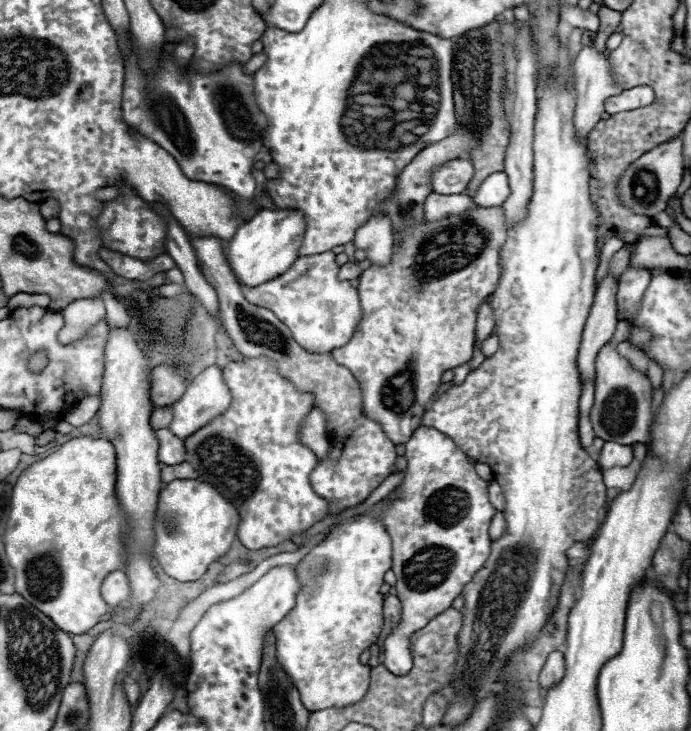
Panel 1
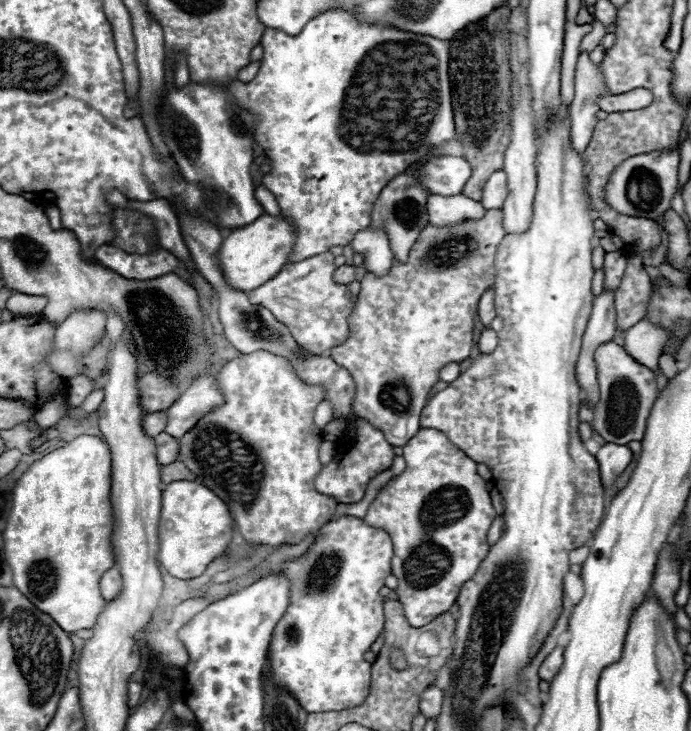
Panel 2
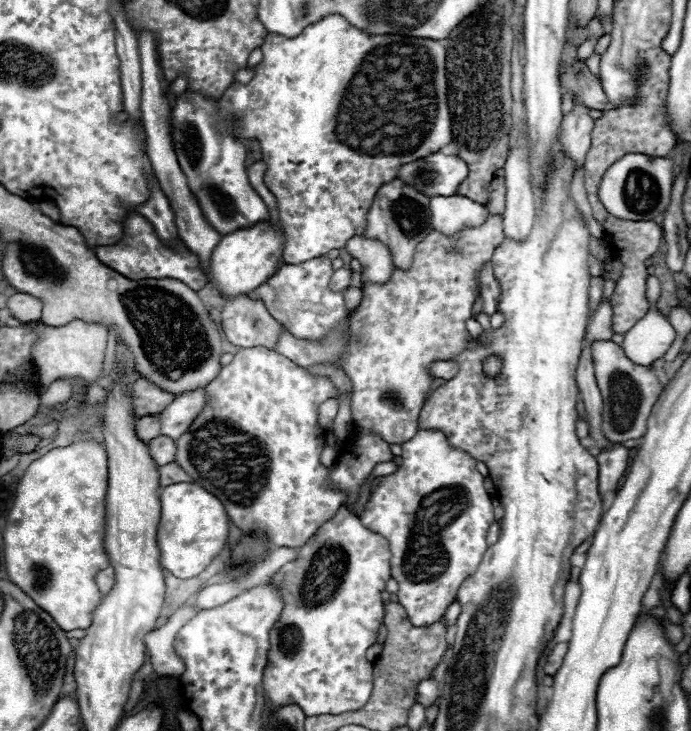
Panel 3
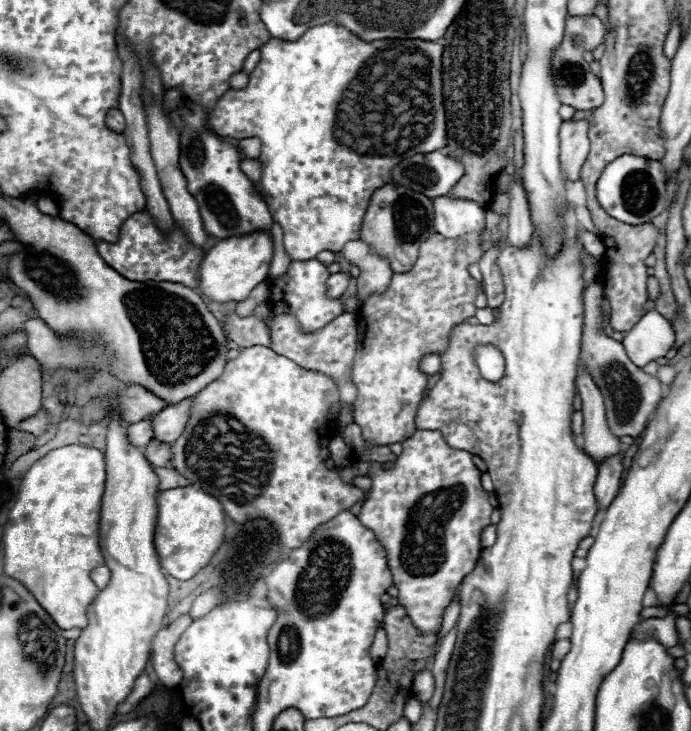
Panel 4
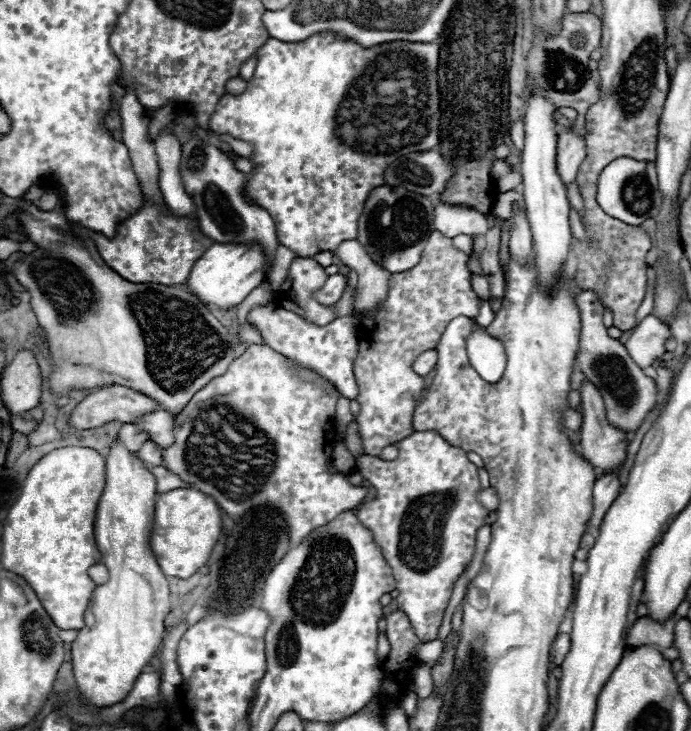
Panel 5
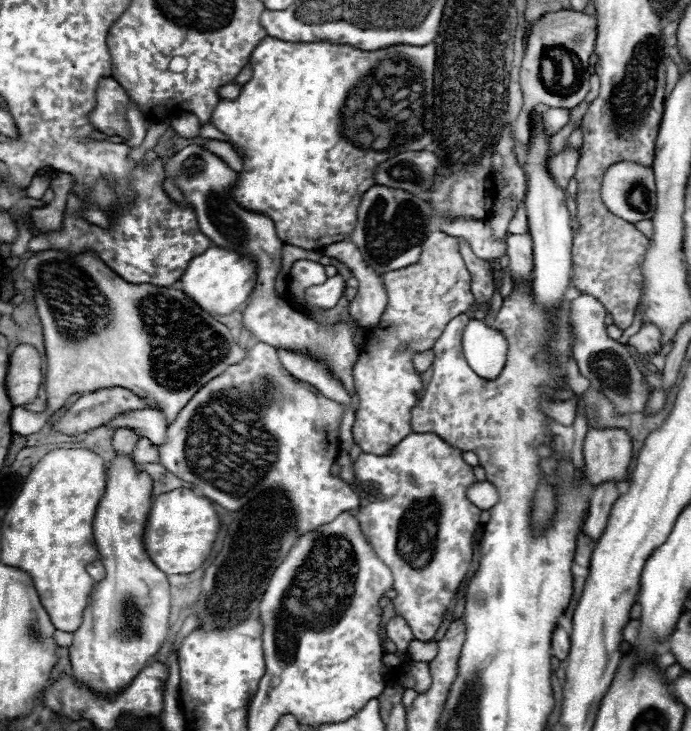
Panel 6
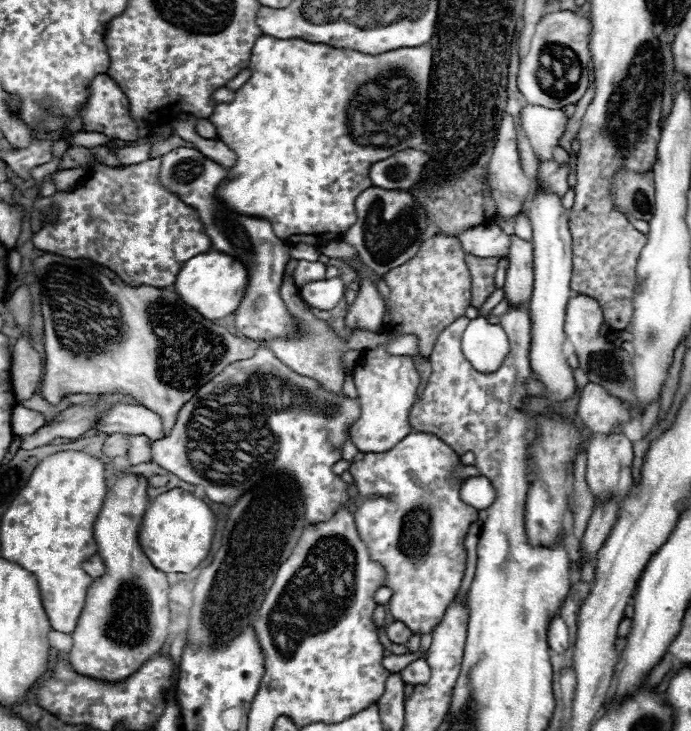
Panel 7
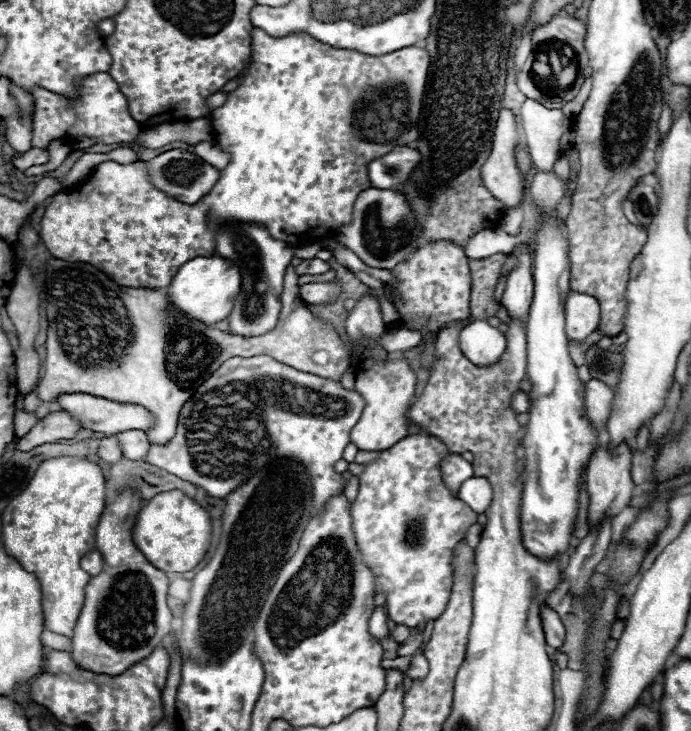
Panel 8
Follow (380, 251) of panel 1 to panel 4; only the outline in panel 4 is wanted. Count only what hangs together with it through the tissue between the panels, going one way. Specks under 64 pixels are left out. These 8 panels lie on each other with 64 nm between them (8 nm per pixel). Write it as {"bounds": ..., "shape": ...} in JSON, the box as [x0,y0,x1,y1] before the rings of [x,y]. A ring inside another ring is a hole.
{"bounds":[340,240,392,306],"shape":[[[352,240],[346,242],[344,248],[340,250],[342,256],[360,268],[360,276],[358,276],[358,302],[360,306],[366,302],[366,298],[370,294],[384,294],[384,290],[388,288],[388,282],[392,280],[392,270],[388,260],[378,258],[368,244],[364,244],[362,240]]]}

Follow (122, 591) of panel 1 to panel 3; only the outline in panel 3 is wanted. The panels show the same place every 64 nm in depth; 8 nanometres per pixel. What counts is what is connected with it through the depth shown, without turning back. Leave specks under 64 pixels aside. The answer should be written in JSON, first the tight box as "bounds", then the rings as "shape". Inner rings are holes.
{"bounds":[96,566,114,594],"shape":[[[110,566],[104,568],[104,570],[100,570],[100,572],[96,574],[96,584],[98,584],[100,592],[106,594],[106,592],[112,588],[112,584],[114,584],[114,570],[112,570]]]}

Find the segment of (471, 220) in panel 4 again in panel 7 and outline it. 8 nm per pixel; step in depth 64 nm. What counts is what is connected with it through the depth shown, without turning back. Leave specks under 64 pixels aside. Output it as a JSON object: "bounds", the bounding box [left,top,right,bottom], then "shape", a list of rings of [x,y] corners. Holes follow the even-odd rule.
{"bounds":[458,226,510,258],"shape":[[[476,226],[466,230],[458,236],[466,254],[476,258],[494,258],[494,256],[508,256],[510,250],[510,236],[504,234],[498,226]]]}

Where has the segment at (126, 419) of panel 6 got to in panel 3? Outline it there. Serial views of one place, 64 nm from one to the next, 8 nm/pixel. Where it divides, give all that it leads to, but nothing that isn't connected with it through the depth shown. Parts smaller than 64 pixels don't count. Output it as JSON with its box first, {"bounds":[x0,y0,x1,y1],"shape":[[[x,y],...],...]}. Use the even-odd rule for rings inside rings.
{"bounds":[160,388,206,440],"shape":[[[204,388],[178,396],[172,404],[168,404],[160,412],[160,434],[172,440],[180,438],[188,430],[196,414],[204,408],[204,404],[206,404]]]}

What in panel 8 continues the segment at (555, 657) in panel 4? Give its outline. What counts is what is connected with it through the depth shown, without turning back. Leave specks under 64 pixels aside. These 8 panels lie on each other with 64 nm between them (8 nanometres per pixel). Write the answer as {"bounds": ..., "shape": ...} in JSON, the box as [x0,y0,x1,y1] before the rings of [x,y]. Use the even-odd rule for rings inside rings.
{"bounds":[540,606,566,648],"shape":[[[542,606],[540,608],[540,614],[542,614],[542,628],[544,628],[544,638],[546,642],[552,646],[552,648],[560,648],[562,642],[564,642],[564,636],[566,636],[566,628],[564,624],[560,622],[558,614],[548,608],[548,606]]]}

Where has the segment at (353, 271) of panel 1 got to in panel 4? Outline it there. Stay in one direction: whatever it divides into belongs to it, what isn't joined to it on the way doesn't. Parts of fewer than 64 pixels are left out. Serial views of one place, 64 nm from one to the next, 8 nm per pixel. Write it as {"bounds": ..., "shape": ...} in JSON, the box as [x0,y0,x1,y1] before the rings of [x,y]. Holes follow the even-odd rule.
{"bounds":[326,272,350,298],"shape":[[[344,272],[330,274],[330,278],[328,278],[328,282],[326,282],[326,296],[328,296],[328,298],[340,298],[340,296],[346,292],[348,282],[350,282],[350,276],[344,274]]]}

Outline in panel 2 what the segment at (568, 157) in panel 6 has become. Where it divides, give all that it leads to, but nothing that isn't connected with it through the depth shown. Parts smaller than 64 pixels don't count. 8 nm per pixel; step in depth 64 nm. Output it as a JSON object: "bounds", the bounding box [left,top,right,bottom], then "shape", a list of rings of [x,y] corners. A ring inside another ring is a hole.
{"bounds":[568,52,608,154],"shape":[[[582,52],[578,58],[574,86],[576,86],[576,94],[574,94],[574,102],[568,110],[570,142],[578,154],[584,154],[584,150],[588,148],[588,142],[592,138],[592,130],[598,122],[596,112],[600,108],[596,106],[596,98],[608,96],[602,70],[600,70],[600,66],[594,66],[590,62],[588,52]]]}

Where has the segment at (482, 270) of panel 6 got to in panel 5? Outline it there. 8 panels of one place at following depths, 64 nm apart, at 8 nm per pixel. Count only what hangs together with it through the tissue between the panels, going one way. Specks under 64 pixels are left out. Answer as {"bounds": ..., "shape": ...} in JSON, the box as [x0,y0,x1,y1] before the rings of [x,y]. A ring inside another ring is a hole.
{"bounds":[472,274,490,300],"shape":[[[474,274],[474,276],[472,276],[472,290],[476,292],[476,296],[478,296],[480,300],[488,300],[488,298],[490,298],[488,280],[484,278],[484,274]]]}

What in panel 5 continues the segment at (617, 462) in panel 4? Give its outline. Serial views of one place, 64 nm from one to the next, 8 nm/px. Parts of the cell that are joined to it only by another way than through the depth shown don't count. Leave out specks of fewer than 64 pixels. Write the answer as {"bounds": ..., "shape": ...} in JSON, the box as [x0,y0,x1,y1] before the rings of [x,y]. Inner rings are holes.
{"bounds":[588,474,620,530],"shape":[[[606,474],[594,482],[594,494],[592,494],[594,510],[588,520],[588,530],[600,530],[604,514],[618,498],[618,494],[620,494],[620,480],[616,474]]]}

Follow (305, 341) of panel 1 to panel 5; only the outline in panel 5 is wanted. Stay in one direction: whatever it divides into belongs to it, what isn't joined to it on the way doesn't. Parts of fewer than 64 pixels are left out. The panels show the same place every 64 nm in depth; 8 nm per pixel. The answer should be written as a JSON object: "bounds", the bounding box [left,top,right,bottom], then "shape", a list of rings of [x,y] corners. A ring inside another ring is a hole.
{"bounds":[278,258,334,326],"shape":[[[296,258],[290,266],[288,278],[284,280],[278,298],[280,306],[300,314],[302,318],[324,326],[334,320],[334,308],[322,306],[312,300],[312,292],[326,282],[324,268],[314,258]]]}

